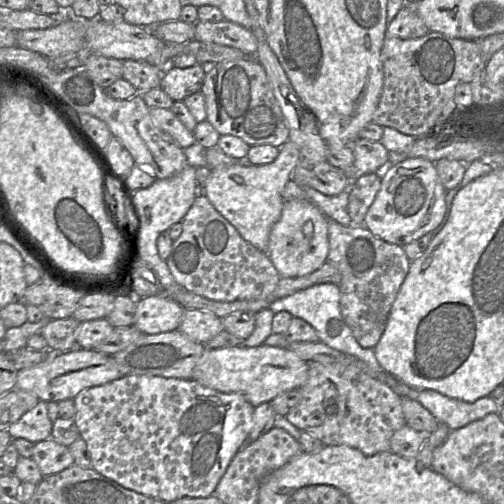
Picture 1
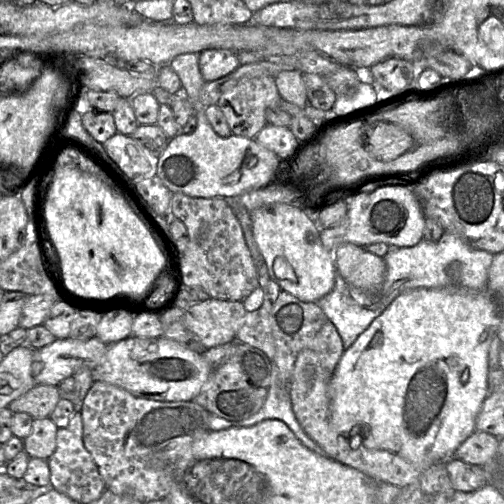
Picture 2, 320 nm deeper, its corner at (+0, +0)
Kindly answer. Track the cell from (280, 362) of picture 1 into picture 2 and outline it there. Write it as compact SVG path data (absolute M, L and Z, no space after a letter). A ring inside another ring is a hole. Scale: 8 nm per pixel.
M130 336L107 345L102 362L92 370L92 377L94 381L117 386L148 400L193 401L211 372L211 367L201 354L173 340Z

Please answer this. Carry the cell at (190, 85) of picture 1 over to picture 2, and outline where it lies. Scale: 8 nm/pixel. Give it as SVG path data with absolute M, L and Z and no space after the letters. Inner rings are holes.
M207 49L199 53L199 68L204 81L213 81L240 66L237 52L228 49Z

